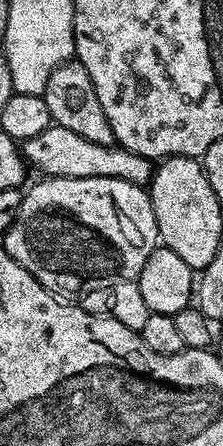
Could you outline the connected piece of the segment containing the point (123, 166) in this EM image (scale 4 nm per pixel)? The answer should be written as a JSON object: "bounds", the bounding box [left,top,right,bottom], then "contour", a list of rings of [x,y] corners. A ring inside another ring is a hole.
{"bounds":[22,127,153,188],"contour":[[[46,127],[37,137],[22,140],[23,158],[43,177],[52,179],[84,179],[85,177],[113,177],[146,188],[153,174],[152,160],[126,151],[118,145],[97,145],[64,127]],[[35,166],[35,167],[34,167]]]}

